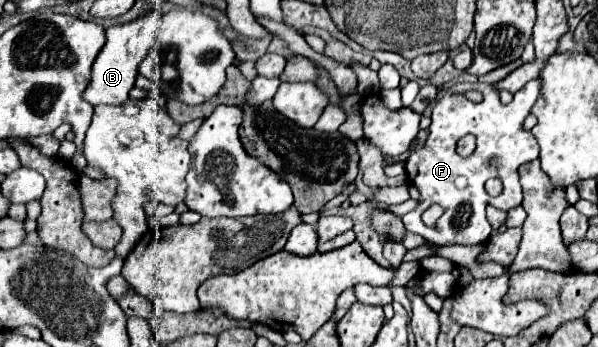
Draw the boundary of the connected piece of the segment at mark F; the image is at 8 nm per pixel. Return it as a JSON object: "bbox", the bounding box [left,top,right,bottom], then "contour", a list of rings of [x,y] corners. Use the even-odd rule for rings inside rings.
{"bbox":[402,78,540,244],"contour":[[[538,78],[528,82],[520,92],[514,94],[510,104],[502,104],[498,92],[492,84],[454,84],[448,88],[432,108],[432,124],[430,134],[422,148],[412,152],[406,160],[406,174],[408,182],[418,188],[418,206],[402,216],[406,230],[420,234],[424,240],[432,244],[480,244],[486,242],[492,230],[484,230],[484,212],[486,206],[496,206],[502,210],[512,210],[522,202],[522,188],[518,184],[518,168],[524,162],[536,160],[540,154],[536,138],[522,128],[524,118],[530,114],[534,100],[538,98],[540,82]],[[468,90],[478,90],[484,94],[480,104],[470,102],[464,94]],[[466,136],[476,136],[476,150],[472,156],[462,158],[456,152],[456,142]],[[488,178],[500,178],[504,190],[500,196],[492,198],[484,190]],[[440,204],[444,214],[438,218],[436,228],[422,224],[422,212],[432,206]]]}

